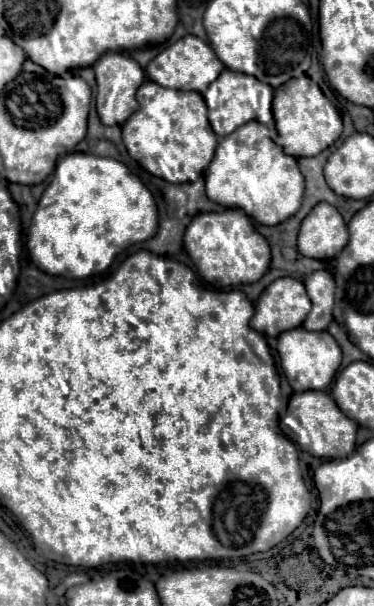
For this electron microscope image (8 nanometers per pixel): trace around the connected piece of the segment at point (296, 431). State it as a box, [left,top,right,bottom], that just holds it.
[280,391,357,459]

